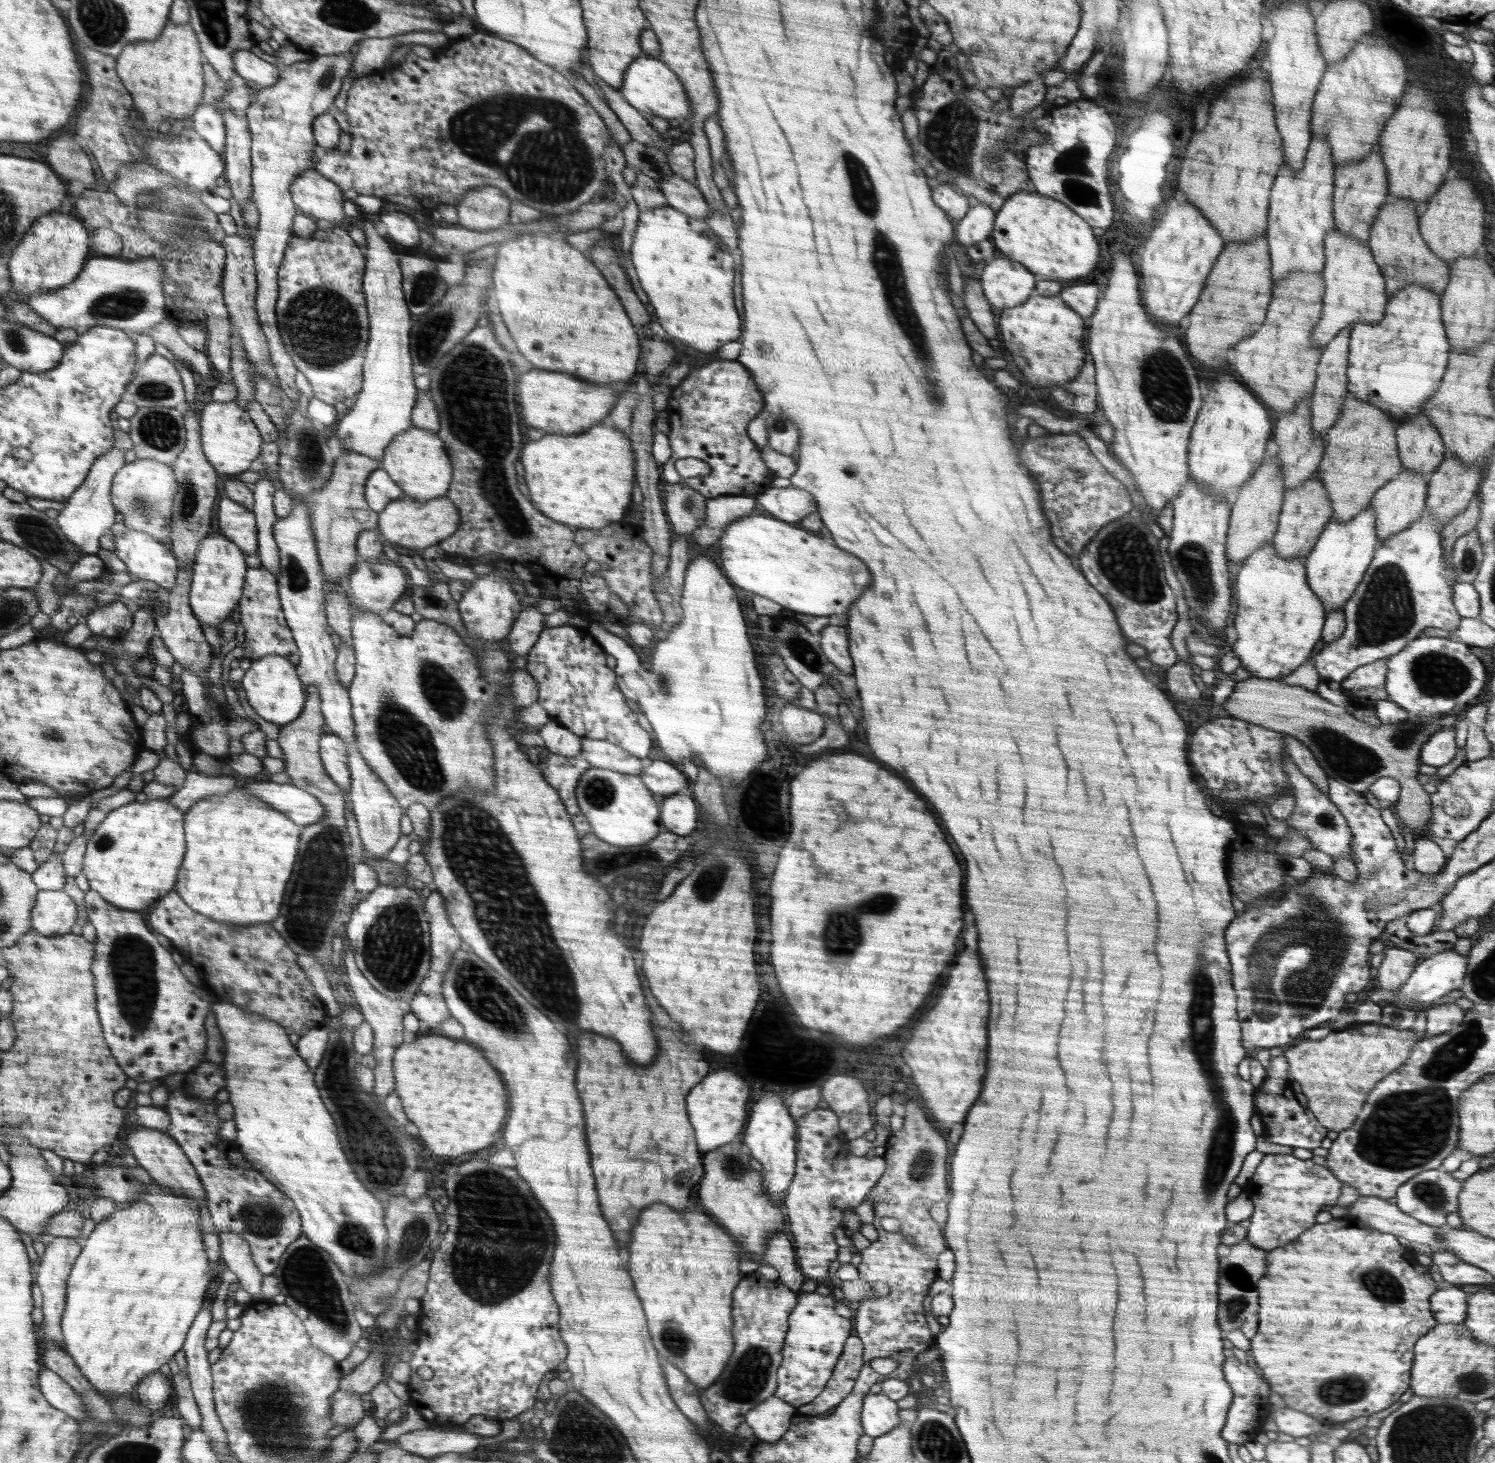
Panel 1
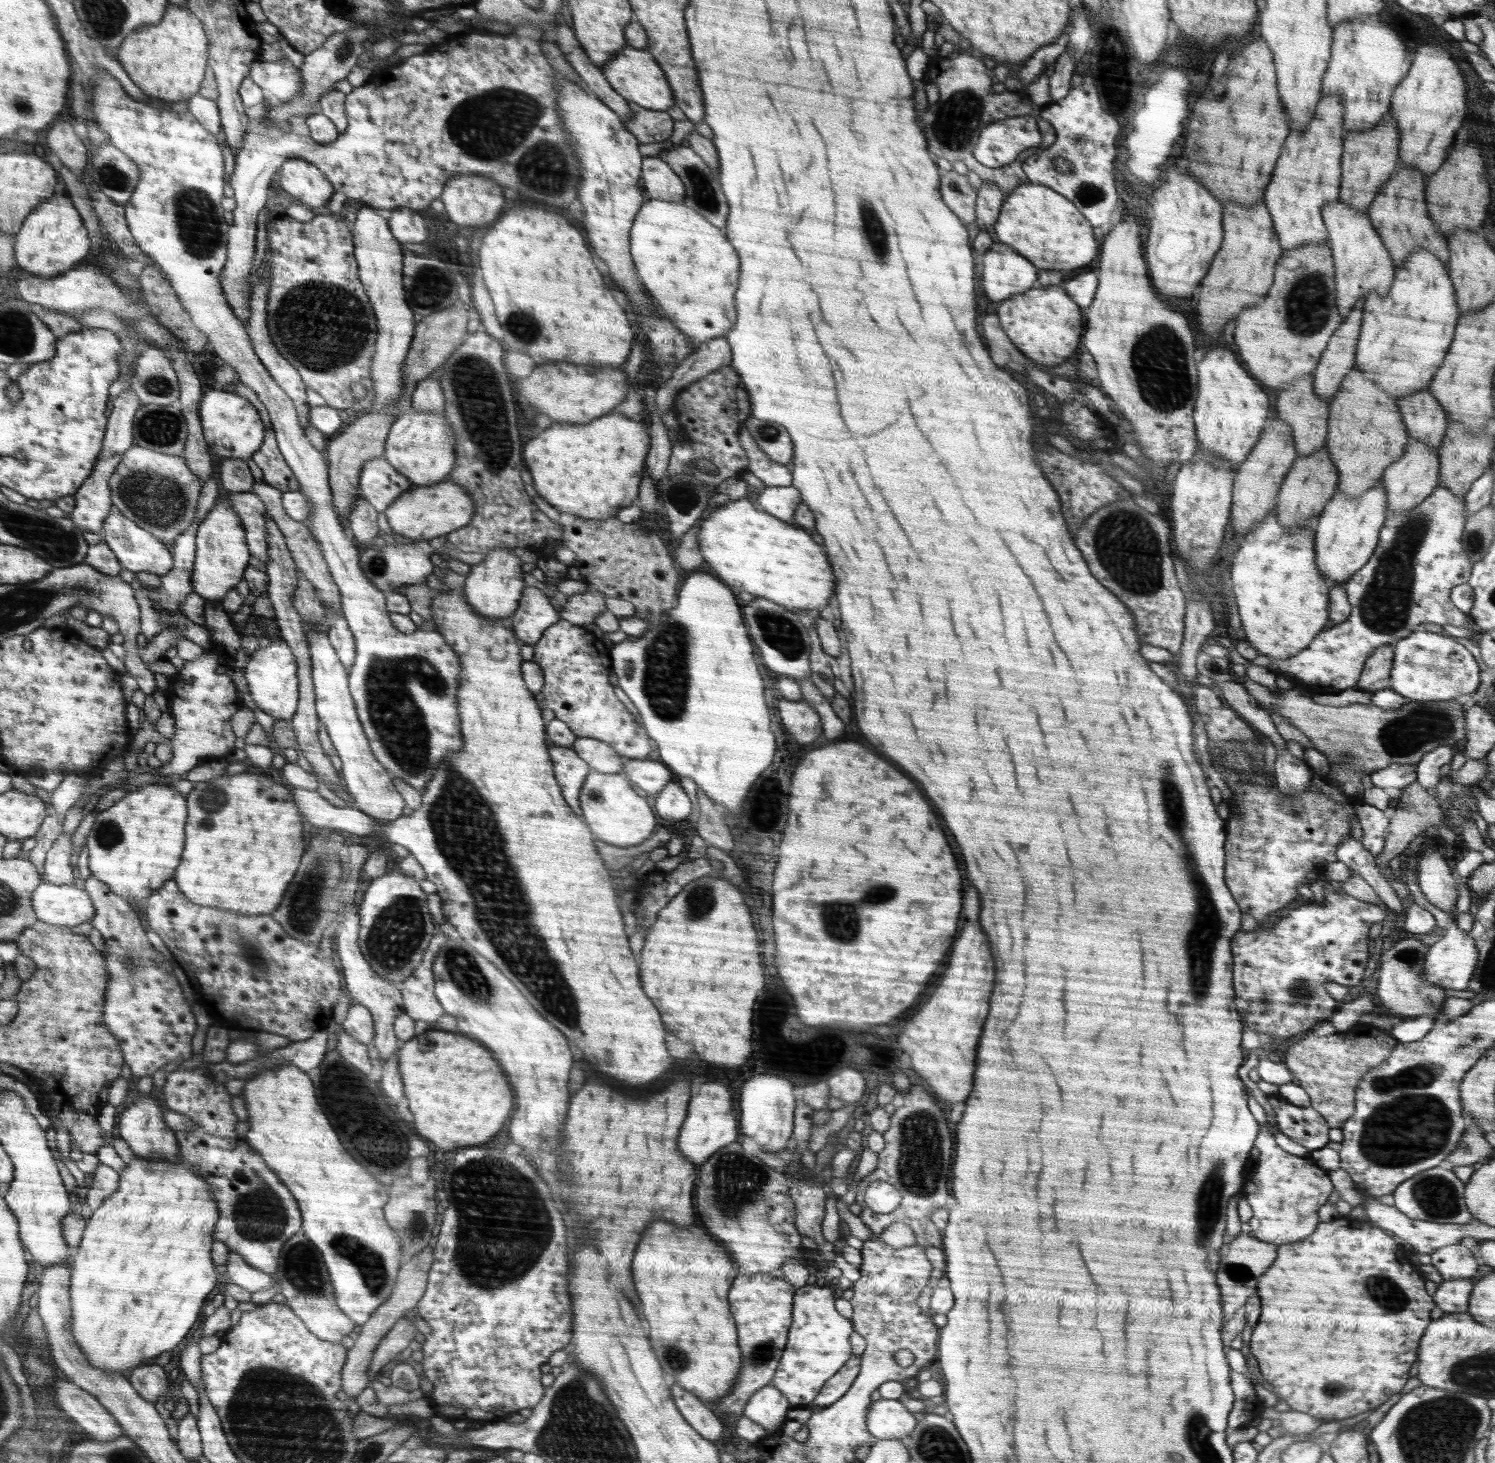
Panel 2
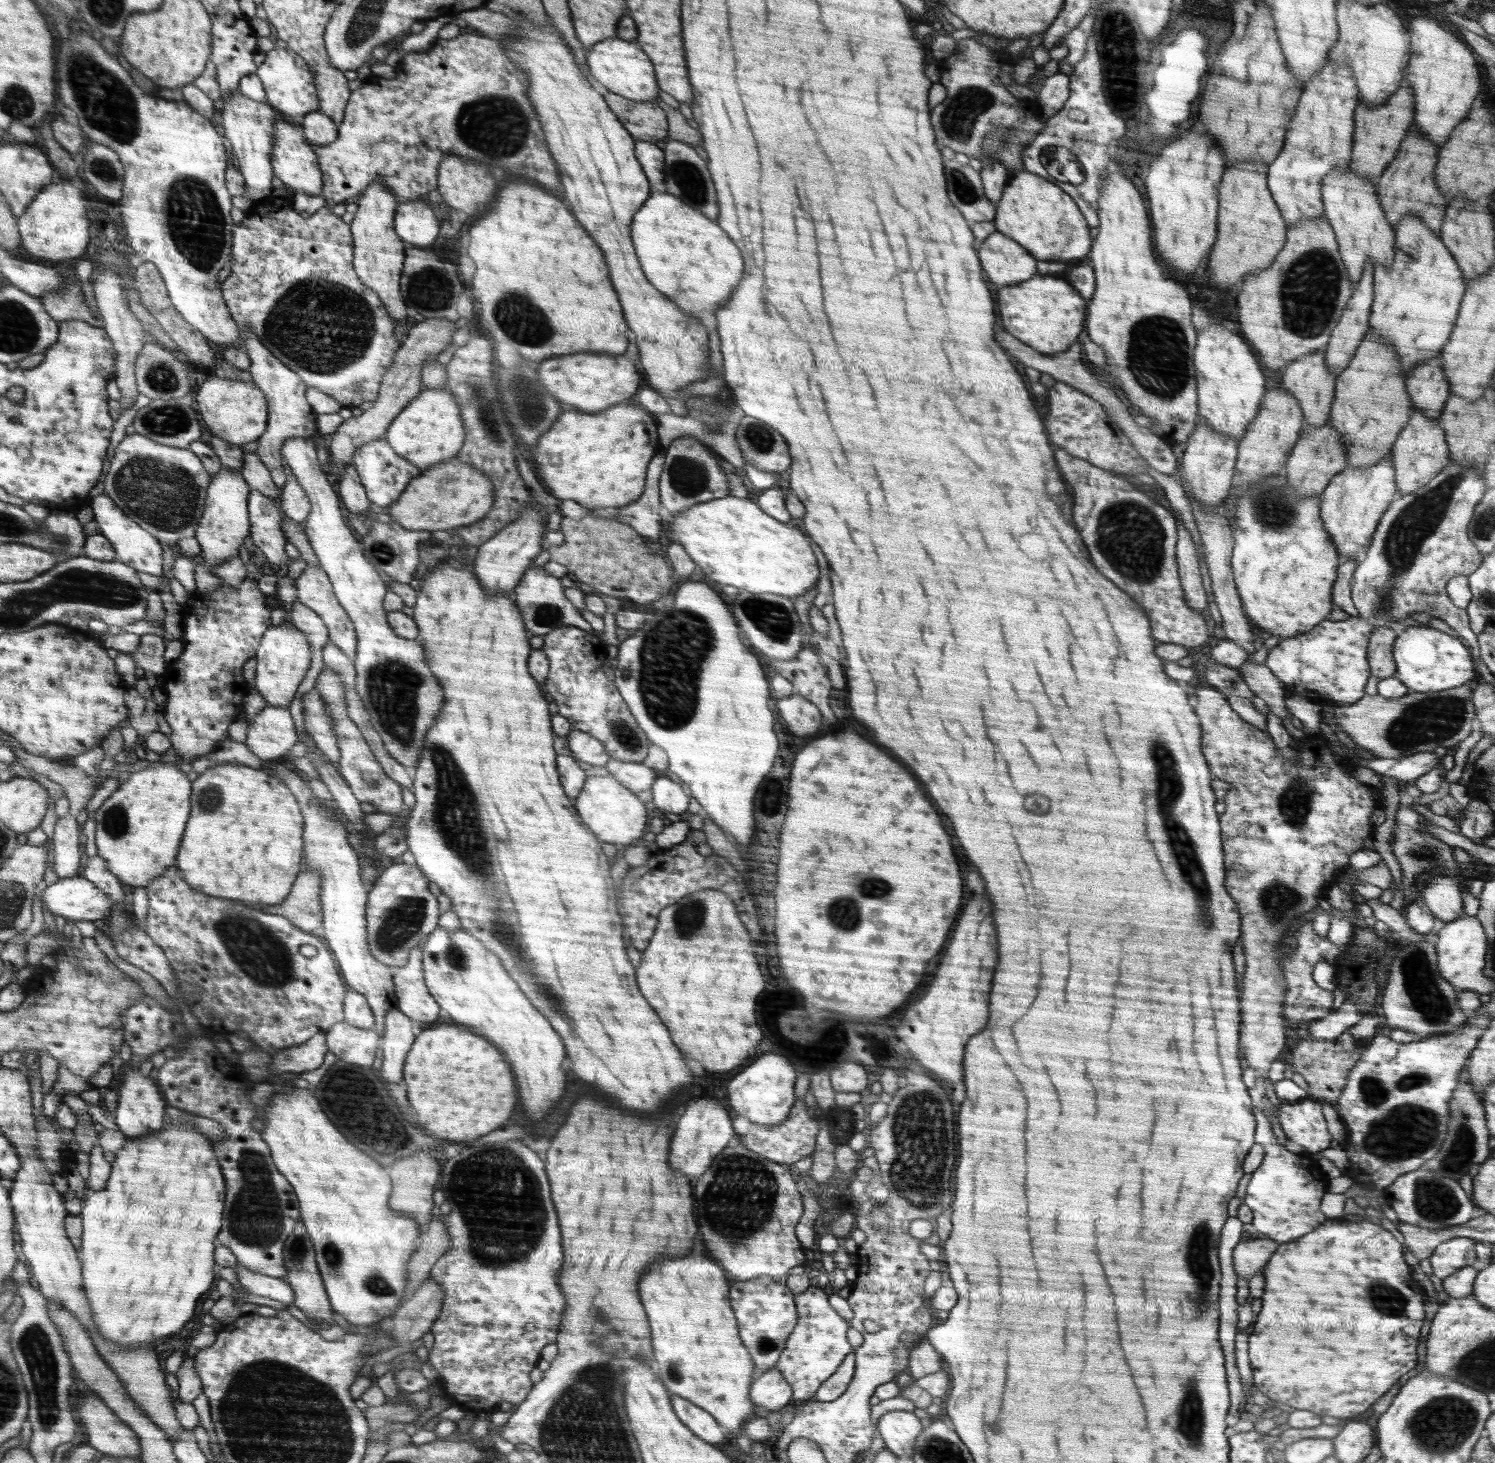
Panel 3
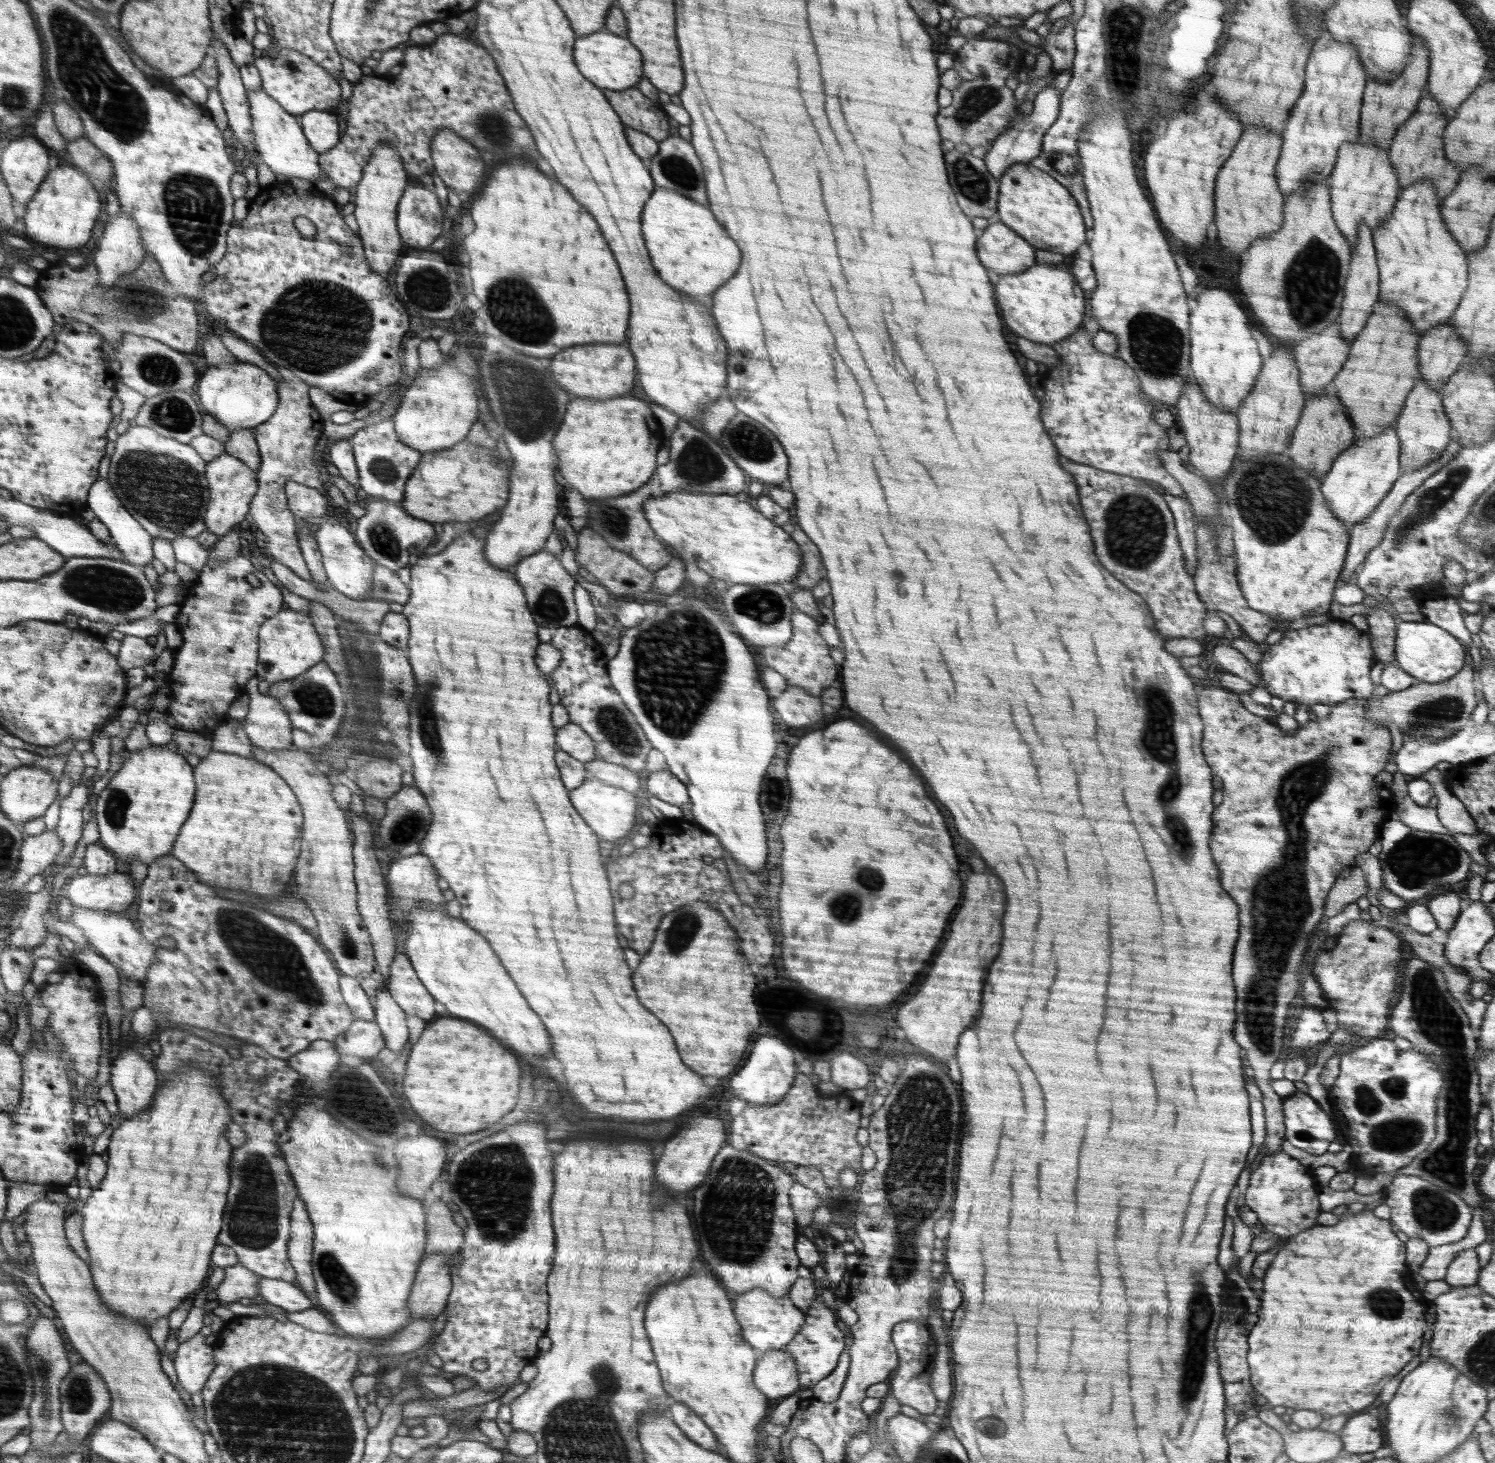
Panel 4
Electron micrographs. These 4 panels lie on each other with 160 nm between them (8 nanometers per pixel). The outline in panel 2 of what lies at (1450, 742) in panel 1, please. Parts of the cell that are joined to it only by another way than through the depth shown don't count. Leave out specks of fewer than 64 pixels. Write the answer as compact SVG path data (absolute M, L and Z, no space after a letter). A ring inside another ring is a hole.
M1442 745L1427 752L1416 765L1417 782L1424 789L1436 788L1441 781L1440 768L1451 762L1453 747Z

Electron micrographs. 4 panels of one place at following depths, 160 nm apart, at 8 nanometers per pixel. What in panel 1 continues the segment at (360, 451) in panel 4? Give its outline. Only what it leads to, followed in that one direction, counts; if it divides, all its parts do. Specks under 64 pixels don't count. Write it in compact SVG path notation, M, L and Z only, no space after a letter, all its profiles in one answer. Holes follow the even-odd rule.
M381 467L374 470L365 484L365 499L370 510L379 513L389 502L402 498L401 488Z

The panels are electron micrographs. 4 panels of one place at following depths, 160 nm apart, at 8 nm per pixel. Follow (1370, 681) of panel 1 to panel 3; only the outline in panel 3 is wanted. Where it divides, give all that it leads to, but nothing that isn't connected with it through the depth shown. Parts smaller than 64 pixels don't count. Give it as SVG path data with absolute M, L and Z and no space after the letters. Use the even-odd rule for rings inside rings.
M1379 626L1372 630L1367 646L1368 662L1371 675L1379 680L1395 676L1396 665L1393 657L1393 646L1396 633L1389 626Z

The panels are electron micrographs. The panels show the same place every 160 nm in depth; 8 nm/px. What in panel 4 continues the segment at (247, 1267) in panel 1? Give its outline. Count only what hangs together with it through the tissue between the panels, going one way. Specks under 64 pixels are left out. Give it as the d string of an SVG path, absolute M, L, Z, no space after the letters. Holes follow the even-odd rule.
M262 1277L258 1285L260 1285L259 1297L285 1311L298 1312L315 1307L314 1300L294 1283Z

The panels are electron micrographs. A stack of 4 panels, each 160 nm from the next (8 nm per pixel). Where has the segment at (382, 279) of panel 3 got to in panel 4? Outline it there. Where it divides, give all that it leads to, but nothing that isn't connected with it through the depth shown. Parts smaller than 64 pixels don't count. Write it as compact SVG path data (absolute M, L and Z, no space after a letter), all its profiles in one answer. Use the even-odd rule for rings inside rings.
M381 142L372 153L371 160L363 169L362 180L356 186L352 222L364 242L367 262L370 262L375 273L382 275L383 278L386 278L390 270L396 266L394 260L400 256L400 248L402 248L396 230L396 217L398 203L406 188L408 177L402 155L395 150L395 145Z

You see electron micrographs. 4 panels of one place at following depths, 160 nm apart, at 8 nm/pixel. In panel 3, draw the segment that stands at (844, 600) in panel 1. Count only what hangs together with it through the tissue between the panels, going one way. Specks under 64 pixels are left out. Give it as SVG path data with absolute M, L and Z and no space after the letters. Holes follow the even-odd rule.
M728 495L724 498L717 498L708 502L695 504L684 512L673 516L672 530L678 537L680 543L690 558L702 569L706 576L710 576L716 582L744 588L752 594L769 592L780 596L800 596L806 594L811 588L817 586L818 562L810 550L808 540L797 528L788 528L779 519L774 518L765 512L754 500L736 498L735 495Z

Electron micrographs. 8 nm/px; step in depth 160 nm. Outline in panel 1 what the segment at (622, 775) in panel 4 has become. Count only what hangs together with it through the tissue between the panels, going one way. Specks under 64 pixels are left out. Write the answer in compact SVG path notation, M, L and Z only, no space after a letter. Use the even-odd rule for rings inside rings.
M654 760L650 766L646 764L639 778L643 780L652 794L661 796L680 793L680 790L691 786L679 766L668 764L664 760Z

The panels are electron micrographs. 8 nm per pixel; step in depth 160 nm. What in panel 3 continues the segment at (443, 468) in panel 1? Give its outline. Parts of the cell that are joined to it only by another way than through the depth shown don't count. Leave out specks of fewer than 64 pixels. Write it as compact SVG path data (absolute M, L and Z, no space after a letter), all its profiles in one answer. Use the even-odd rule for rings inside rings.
M445 386L423 389L396 416L386 429L385 436L392 450L398 456L417 466L422 473L440 462L457 457L459 450L463 448L463 444L467 440L466 434L458 401L452 395L452 391Z

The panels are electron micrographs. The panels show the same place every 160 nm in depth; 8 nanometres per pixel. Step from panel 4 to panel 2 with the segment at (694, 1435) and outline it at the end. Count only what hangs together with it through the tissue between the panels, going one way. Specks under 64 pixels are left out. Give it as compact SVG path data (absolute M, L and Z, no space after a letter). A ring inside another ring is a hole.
M674 1383L670 1387L671 1395L674 1396L676 1406L682 1412L682 1415L695 1429L700 1430L700 1434L704 1434L704 1438L708 1440L716 1440L722 1436L724 1426L720 1424L720 1420L706 1408L704 1402L700 1402L700 1398L696 1398L694 1394L690 1394L684 1390L679 1384Z

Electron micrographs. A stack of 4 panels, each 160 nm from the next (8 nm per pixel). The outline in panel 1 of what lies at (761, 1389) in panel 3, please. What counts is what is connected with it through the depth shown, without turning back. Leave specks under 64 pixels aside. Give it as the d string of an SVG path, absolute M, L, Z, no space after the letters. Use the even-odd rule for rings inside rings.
M772 1396L749 1410L745 1423L753 1430L754 1437L759 1442L776 1442L790 1428L791 1418L797 1413L797 1407Z

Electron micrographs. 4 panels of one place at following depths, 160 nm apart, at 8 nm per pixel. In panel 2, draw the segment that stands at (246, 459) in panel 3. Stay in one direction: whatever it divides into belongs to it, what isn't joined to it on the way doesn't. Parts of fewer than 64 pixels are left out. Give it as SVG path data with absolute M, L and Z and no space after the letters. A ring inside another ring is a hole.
M265 480L262 483L253 484L253 496L260 498L266 506L266 510L270 513L272 520L277 524L280 532L284 535L288 550L291 552L291 557L294 559L295 565L303 578L306 578L310 583L314 584L315 590L318 592L318 597L322 600L322 605L327 606L329 610L337 610L341 612L341 594L336 582L332 580L328 563L322 556L319 544L316 542L312 532L304 522L294 520L287 515L284 505L282 504L282 491L278 488L270 486Z

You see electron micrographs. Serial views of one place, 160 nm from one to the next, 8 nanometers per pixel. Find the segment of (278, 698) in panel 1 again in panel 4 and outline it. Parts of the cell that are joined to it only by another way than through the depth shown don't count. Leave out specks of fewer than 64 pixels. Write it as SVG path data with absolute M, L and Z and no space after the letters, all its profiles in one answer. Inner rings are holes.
M291 608L280 610L263 623L259 630L259 664L256 676L268 684L287 681L306 673L311 666L318 665L326 654L326 647L313 619Z

